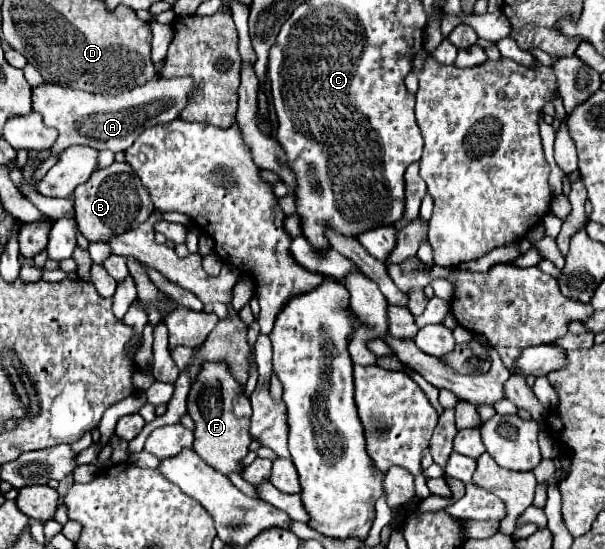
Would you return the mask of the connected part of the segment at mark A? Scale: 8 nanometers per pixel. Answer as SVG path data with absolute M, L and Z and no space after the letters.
M188 77L160 79L124 91L120 95L92 95L60 85L42 83L32 87L32 107L44 119L44 125L58 129L58 139L52 147L52 155L60 155L70 145L88 145L94 149L110 149L112 153L128 149L136 137L154 125L168 123L180 117L180 111L188 105L196 85Z

